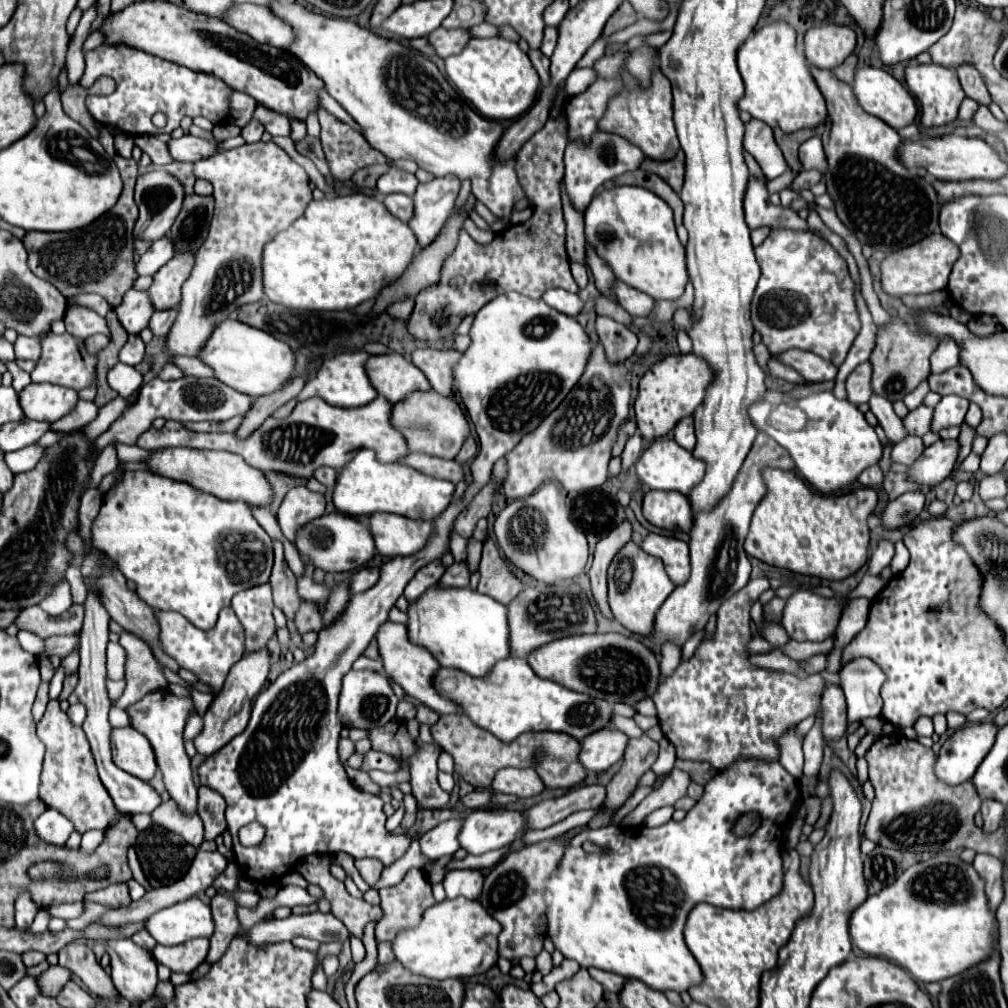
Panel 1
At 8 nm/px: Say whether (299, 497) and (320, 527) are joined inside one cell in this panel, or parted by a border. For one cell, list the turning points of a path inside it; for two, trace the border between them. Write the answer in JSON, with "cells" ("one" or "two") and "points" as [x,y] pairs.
{"cells":"two","points":[[294,543],[296,529],[301,528],[301,526],[307,524],[308,521],[314,520],[315,518],[319,518],[319,516],[324,516],[326,514]]}

